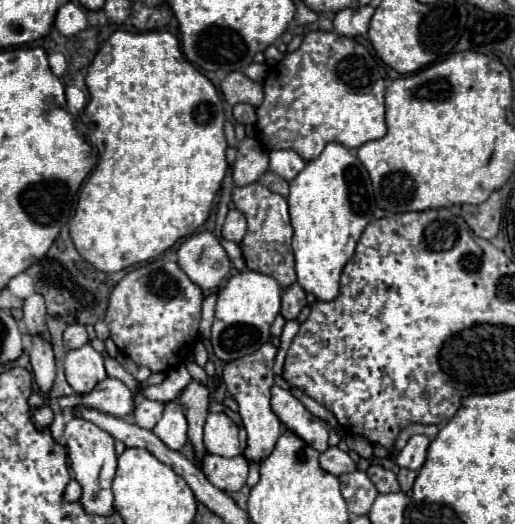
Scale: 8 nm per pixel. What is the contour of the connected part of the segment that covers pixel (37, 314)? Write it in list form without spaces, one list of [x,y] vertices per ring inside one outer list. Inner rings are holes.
[[[40,293],[30,295],[28,299],[24,299],[24,321],[28,327],[28,333],[42,333],[48,339],[48,331],[44,325],[44,315],[46,315],[46,305],[44,305],[44,297]]]

